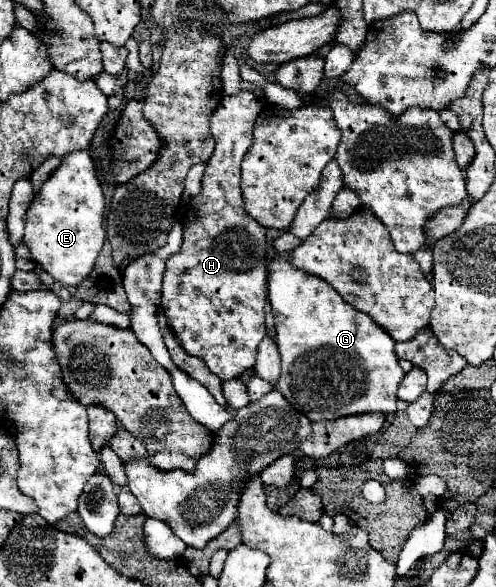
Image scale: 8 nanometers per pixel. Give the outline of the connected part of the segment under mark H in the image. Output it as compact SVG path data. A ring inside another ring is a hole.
M240 90L234 96L222 96L214 116L210 118L210 130L216 140L216 148L206 164L202 192L184 208L184 242L180 252L168 258L164 272L162 304L166 308L170 328L178 336L182 348L192 356L200 356L220 380L232 380L246 368L252 368L256 362L258 344L266 334L266 228L248 216L240 194L240 162L246 150L252 146L252 128L262 108L264 100L250 90Z

